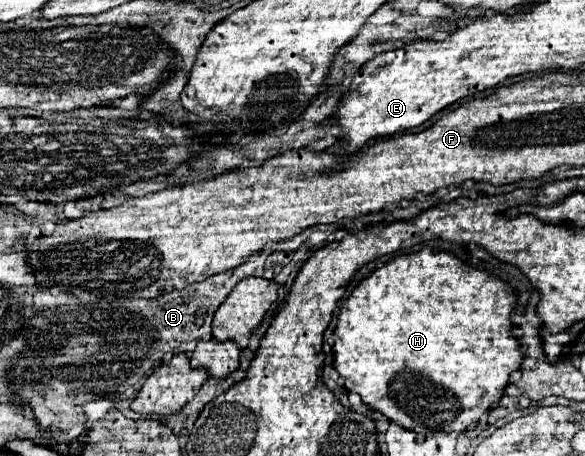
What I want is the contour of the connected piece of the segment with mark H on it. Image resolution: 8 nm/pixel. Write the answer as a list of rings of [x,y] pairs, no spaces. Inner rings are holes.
[[[423,248],[413,254],[397,256],[397,258],[389,260],[383,268],[375,270],[369,278],[365,278],[341,306],[341,312],[337,318],[337,328],[335,328],[337,340],[333,344],[335,370],[341,374],[347,392],[357,392],[367,406],[371,406],[373,410],[379,410],[391,422],[395,422],[403,428],[409,428],[409,430],[421,432],[421,434],[465,432],[467,428],[475,426],[479,422],[479,418],[501,400],[505,386],[509,386],[509,382],[511,382],[511,374],[521,368],[523,352],[521,352],[519,340],[513,336],[515,326],[511,322],[511,312],[515,310],[515,306],[517,306],[517,296],[507,282],[503,282],[497,276],[489,276],[483,270],[477,270],[473,266],[467,266],[451,252],[437,252],[431,248]]]

